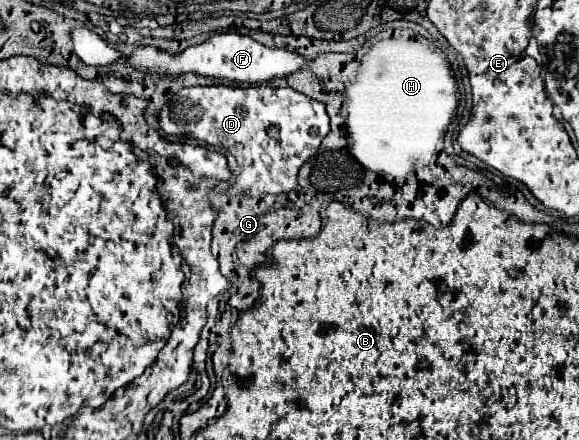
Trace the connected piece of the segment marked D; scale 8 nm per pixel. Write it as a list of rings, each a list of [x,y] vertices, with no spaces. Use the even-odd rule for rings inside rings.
[[[197,86],[179,90],[157,114],[159,126],[167,136],[185,134],[189,138],[205,140],[209,146],[217,146],[229,152],[239,164],[239,176],[225,190],[227,196],[263,198],[265,194],[289,194],[297,188],[297,174],[305,162],[309,162],[321,140],[329,134],[329,116],[325,104],[293,90],[293,88],[271,88],[271,86]]]

